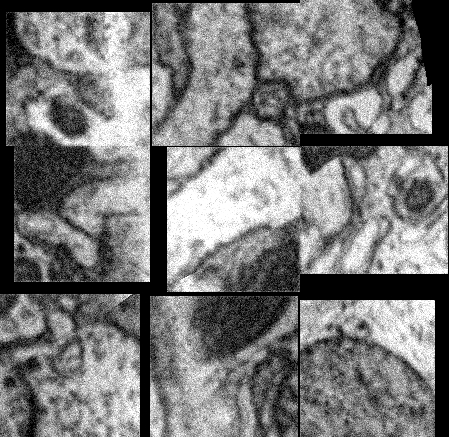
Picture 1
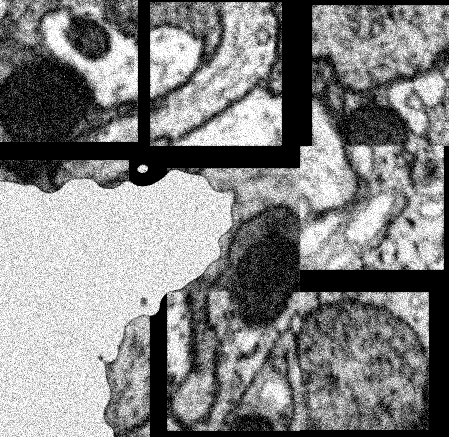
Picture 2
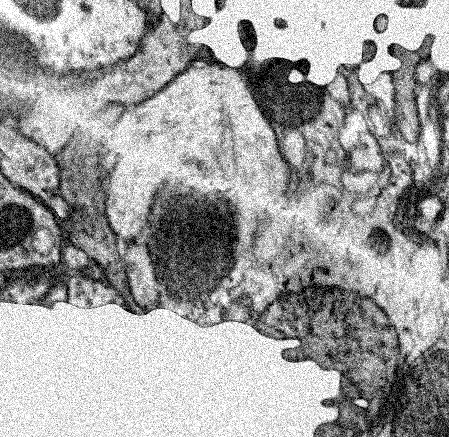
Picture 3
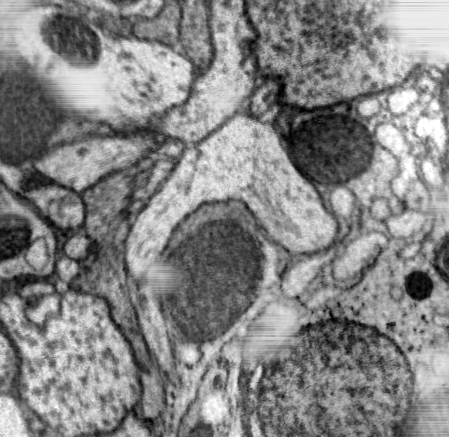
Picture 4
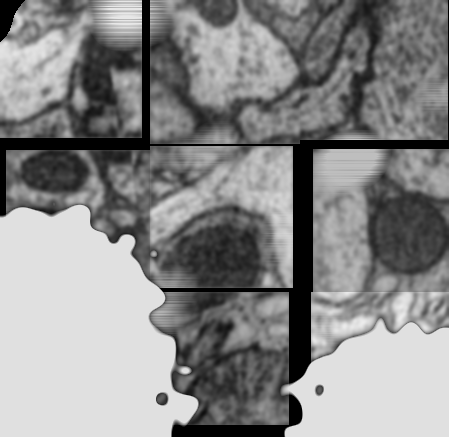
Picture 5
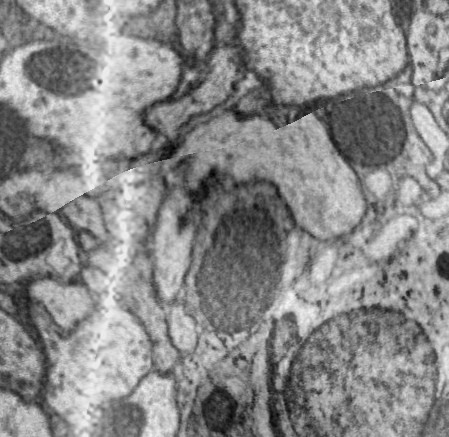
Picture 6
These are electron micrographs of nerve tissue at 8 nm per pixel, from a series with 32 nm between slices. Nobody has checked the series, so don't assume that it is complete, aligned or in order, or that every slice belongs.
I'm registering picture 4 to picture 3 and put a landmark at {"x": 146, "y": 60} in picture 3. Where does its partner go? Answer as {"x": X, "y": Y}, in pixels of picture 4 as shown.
{"x": 199, "y": 103}

